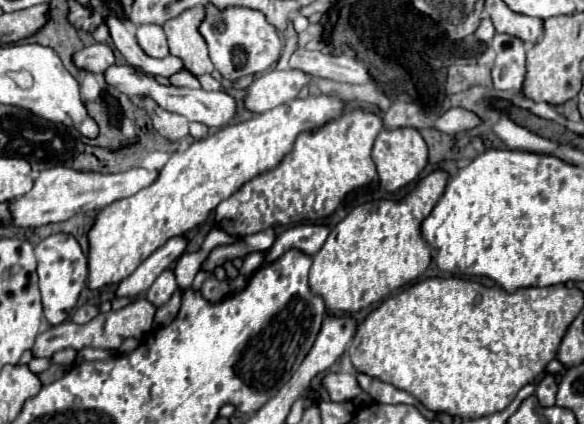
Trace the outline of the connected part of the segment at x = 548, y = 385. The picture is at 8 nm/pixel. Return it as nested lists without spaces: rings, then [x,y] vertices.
[[[546,375],[542,379],[542,383],[536,387],[536,397],[538,397],[538,403],[542,407],[552,407],[554,405],[554,399],[556,399],[556,381],[552,375]]]

